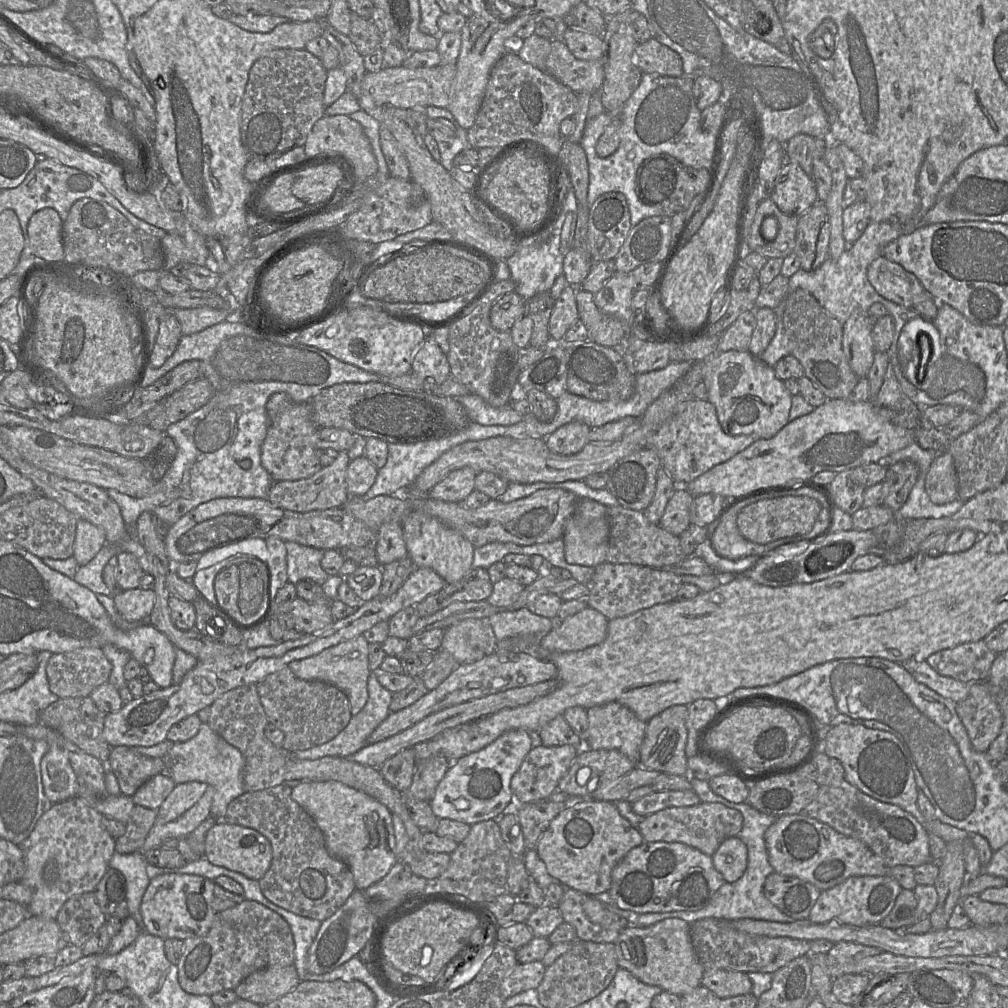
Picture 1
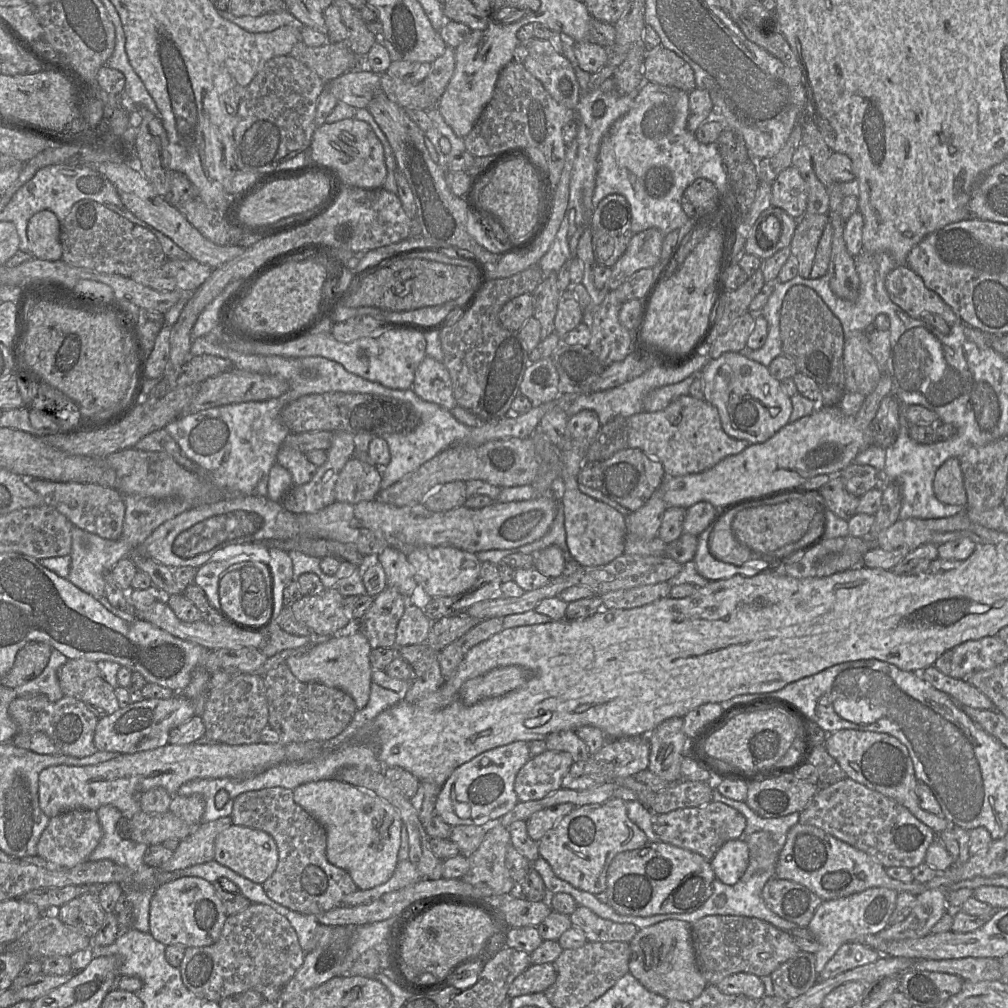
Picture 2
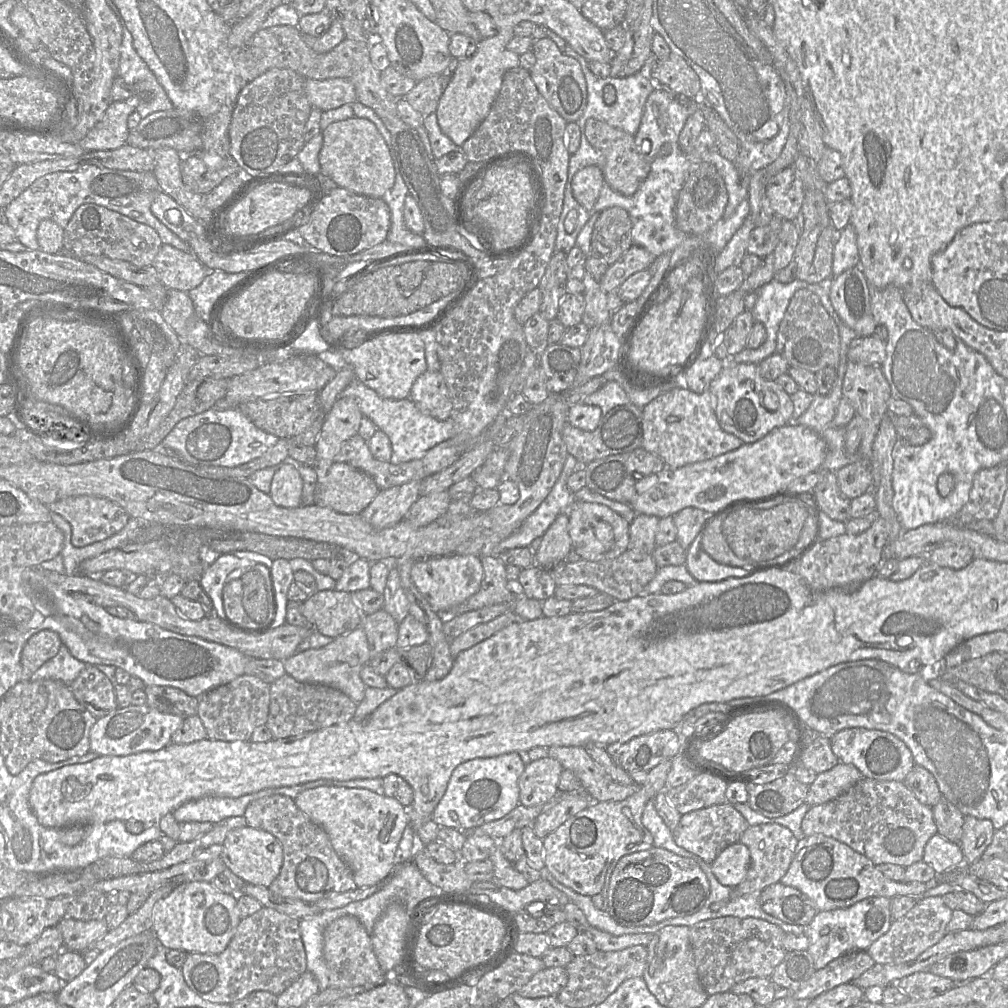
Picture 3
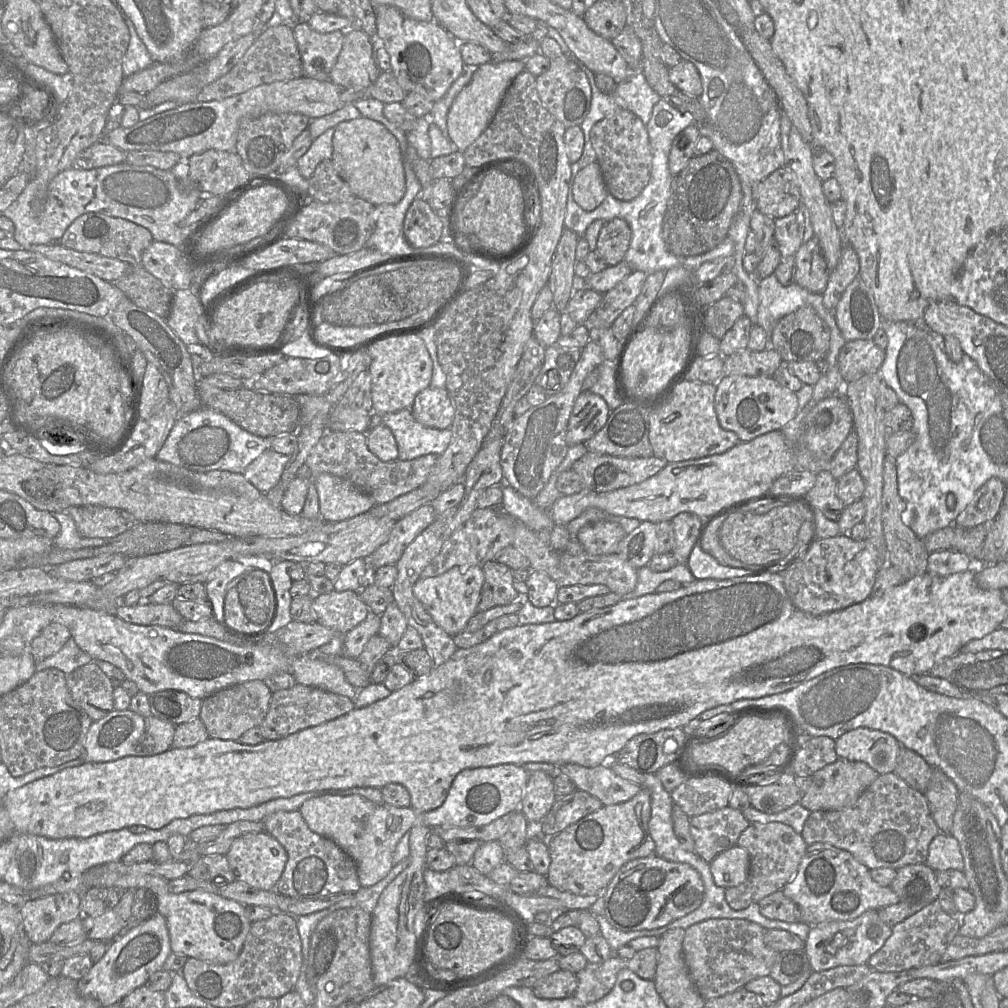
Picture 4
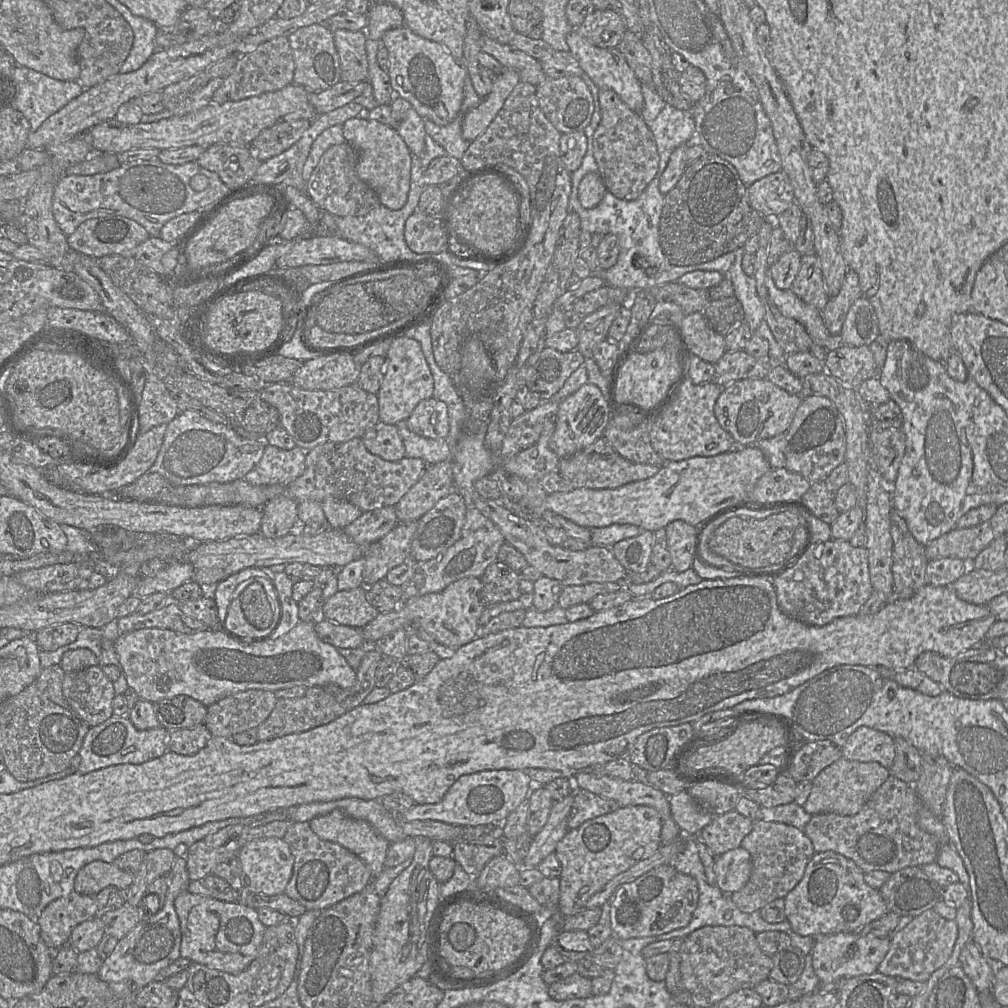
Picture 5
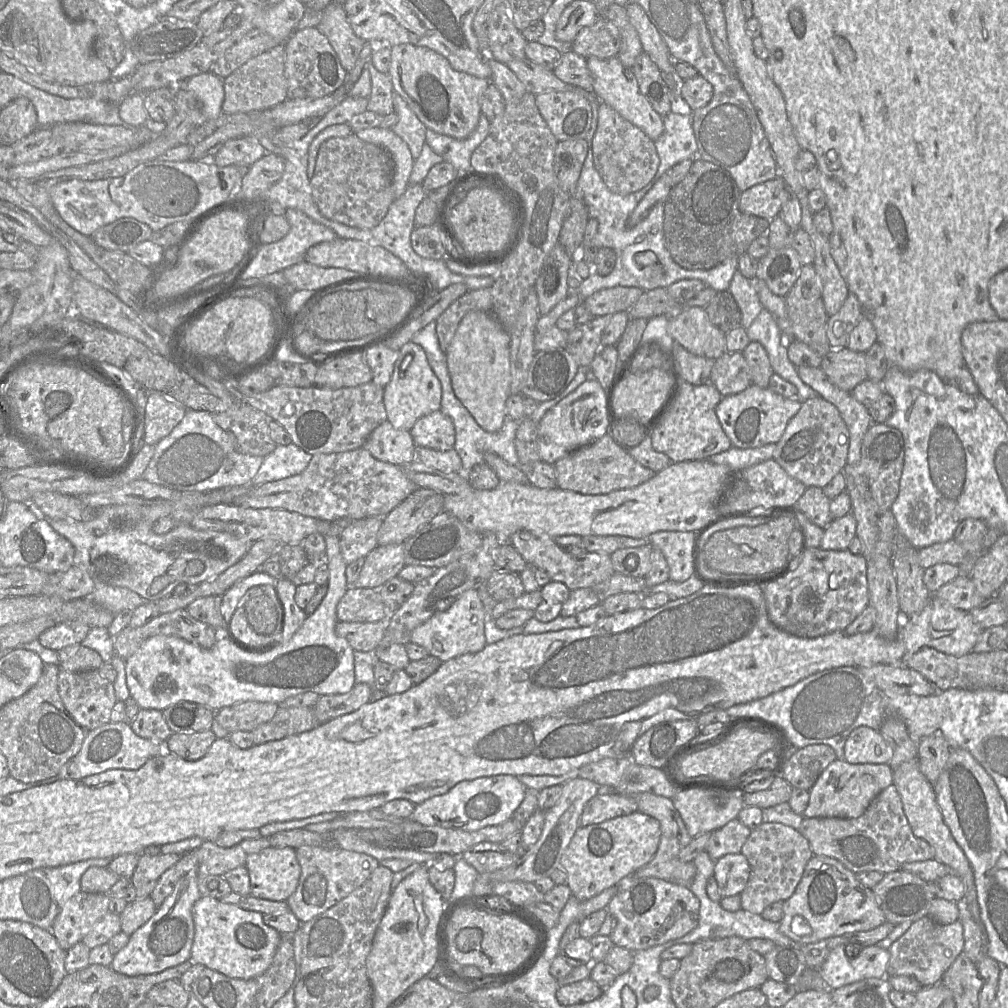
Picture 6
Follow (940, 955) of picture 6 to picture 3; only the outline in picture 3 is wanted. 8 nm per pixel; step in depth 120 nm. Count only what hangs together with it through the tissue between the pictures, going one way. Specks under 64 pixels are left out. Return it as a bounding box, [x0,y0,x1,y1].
[867,896,952,964]

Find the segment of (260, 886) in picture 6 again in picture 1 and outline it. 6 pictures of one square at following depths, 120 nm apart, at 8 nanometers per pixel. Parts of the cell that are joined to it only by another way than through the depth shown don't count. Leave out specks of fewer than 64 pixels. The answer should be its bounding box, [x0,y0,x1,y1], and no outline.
[204,820,272,881]

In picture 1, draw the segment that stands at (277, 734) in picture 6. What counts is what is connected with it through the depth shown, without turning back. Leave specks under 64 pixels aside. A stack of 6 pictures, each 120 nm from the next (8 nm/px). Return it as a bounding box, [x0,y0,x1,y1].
[256,666,352,751]

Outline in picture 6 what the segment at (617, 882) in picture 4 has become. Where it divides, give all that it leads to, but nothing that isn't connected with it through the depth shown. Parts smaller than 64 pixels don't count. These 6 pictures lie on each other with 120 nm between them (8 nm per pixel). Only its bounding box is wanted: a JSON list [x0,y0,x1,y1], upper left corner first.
[605,877,700,951]

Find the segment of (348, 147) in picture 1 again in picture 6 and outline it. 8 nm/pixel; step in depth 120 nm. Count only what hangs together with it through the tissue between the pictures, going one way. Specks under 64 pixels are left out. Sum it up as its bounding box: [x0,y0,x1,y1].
[355,128,414,197]

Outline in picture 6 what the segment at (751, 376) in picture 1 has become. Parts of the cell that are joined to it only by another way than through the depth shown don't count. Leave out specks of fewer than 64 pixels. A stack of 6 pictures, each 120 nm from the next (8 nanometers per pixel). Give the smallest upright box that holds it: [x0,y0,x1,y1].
[716,384,801,448]

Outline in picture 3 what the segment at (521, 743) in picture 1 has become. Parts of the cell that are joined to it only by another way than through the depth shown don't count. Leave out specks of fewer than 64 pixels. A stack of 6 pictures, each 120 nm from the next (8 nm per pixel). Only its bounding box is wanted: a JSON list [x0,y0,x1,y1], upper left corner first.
[431,752,525,831]

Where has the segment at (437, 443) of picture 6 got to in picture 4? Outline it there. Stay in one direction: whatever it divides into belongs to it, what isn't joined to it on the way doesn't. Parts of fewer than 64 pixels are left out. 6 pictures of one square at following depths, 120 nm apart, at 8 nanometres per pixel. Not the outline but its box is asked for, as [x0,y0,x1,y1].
[410,386,455,429]

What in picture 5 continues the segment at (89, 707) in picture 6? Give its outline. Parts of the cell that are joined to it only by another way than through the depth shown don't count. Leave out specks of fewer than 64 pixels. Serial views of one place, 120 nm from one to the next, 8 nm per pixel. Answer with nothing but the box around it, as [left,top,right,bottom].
[62,665,116,727]

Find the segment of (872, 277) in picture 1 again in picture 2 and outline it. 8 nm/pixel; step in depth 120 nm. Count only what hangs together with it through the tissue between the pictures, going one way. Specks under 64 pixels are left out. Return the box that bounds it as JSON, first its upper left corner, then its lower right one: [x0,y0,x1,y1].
[886,264,961,325]

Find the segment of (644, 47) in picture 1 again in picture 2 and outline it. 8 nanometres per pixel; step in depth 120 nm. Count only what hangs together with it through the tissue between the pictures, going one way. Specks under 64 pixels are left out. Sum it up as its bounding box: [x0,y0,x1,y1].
[643,45,696,93]

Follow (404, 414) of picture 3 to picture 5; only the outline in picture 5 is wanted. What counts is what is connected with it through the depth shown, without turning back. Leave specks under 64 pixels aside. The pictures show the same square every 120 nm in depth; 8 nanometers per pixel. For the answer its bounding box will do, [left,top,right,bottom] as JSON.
[396,420,451,465]

